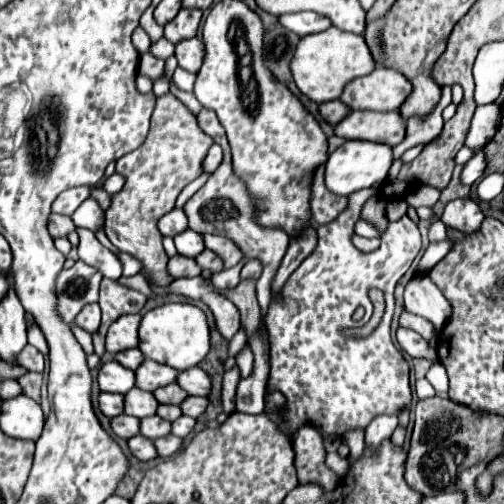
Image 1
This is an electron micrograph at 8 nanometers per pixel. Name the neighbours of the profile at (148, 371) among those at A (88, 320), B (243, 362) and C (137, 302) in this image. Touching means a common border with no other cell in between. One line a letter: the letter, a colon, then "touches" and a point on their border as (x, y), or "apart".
A: apart
B: apart
C: apart

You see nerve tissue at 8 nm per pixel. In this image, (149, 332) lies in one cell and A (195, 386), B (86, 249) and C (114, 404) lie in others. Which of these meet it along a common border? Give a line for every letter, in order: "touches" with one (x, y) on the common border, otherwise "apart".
A: touches (189, 368)
B: apart
C: apart

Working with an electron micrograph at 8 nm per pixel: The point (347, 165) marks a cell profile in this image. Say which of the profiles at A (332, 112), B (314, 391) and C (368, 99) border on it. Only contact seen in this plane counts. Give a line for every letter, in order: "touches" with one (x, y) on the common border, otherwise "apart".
A: apart
B: touches (359, 189)
C: apart

